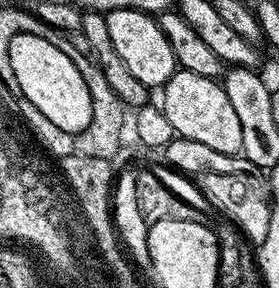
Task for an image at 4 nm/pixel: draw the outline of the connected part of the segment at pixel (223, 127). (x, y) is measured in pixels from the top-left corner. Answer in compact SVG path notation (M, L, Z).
M178 69L164 84L162 94L162 110L170 117L170 125L174 125L179 138L202 141L202 145L210 145L210 149L218 149L218 153L241 154L242 124L238 121L238 113L234 113L234 105L230 105L230 97L226 97L217 80Z

